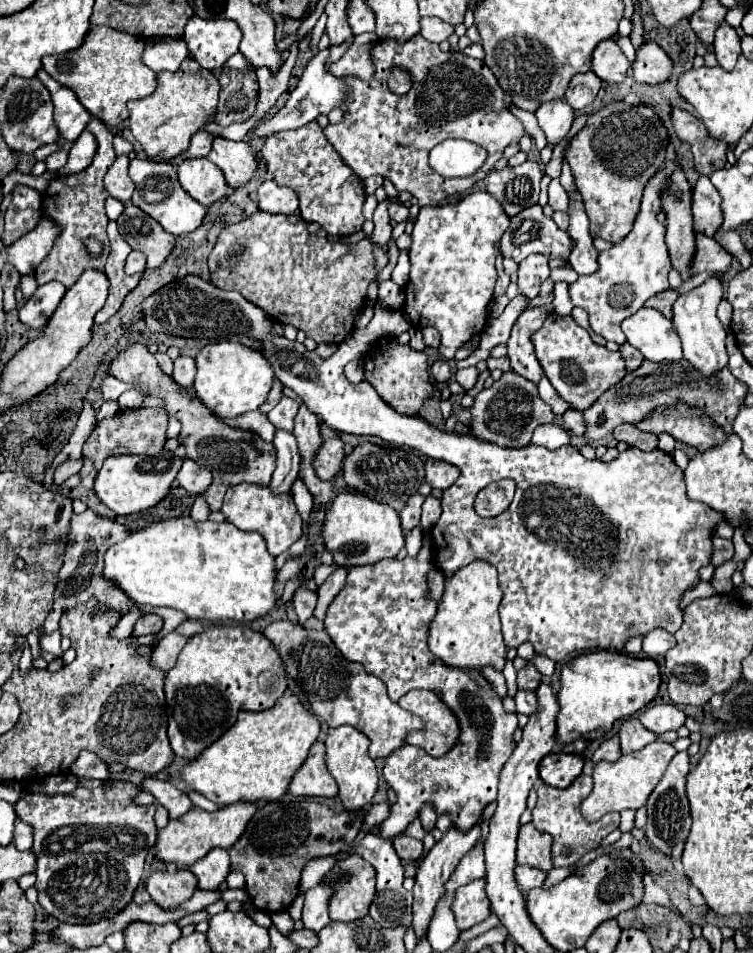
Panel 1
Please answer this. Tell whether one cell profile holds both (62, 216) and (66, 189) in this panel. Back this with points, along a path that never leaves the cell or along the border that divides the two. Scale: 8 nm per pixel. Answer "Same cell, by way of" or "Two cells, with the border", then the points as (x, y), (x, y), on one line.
Same cell, by way of (65, 204)

